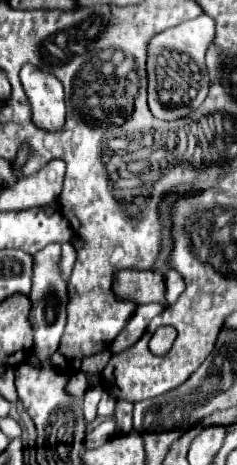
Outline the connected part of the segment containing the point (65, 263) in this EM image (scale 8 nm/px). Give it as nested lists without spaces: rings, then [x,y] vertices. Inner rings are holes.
[[[66,242],[62,246],[62,258],[60,258],[60,264],[58,264],[58,270],[60,270],[60,276],[64,280],[70,278],[70,272],[72,272],[72,266],[74,266],[74,260],[76,260],[76,250],[70,242]]]

